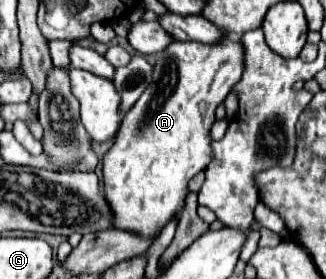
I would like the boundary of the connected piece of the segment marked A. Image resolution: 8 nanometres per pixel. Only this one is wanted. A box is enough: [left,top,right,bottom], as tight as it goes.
[104,28,244,236]

